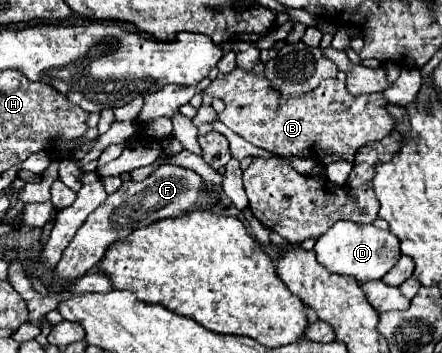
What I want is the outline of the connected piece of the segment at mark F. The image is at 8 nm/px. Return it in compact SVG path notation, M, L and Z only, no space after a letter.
M172 164L158 166L142 182L134 182L134 180L124 182L116 192L108 194L106 202L100 204L78 228L74 240L68 244L68 248L62 254L62 260L54 268L54 276L64 284L74 282L102 260L110 244L126 238L132 230L148 226L162 218L176 218L186 214L196 204L202 188L204 188L204 180L198 172Z

